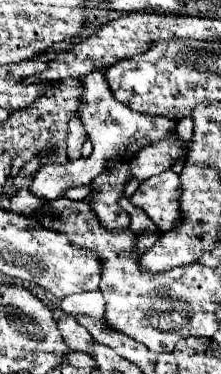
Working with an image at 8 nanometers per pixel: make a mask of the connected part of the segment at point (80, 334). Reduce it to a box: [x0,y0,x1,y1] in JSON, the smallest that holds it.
[58,316,92,352]

